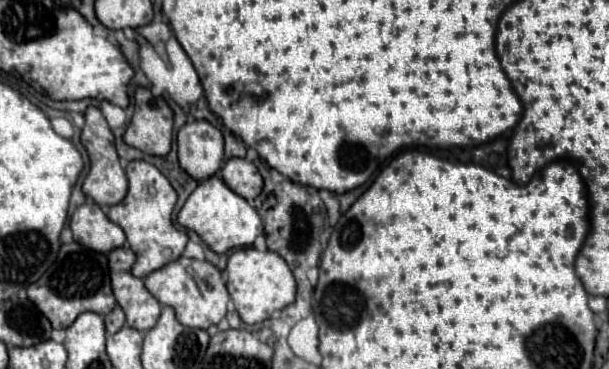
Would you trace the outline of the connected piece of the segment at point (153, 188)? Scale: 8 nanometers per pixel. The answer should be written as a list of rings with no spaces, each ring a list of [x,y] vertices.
[[[130,161],[126,167],[126,175],[130,183],[128,195],[124,197],[124,201],[108,209],[108,217],[110,221],[114,221],[124,229],[130,249],[136,253],[136,263],[132,267],[132,273],[136,277],[146,277],[152,271],[168,265],[170,261],[176,261],[188,243],[188,235],[186,231],[180,231],[172,225],[176,191],[154,165],[146,161]]]

